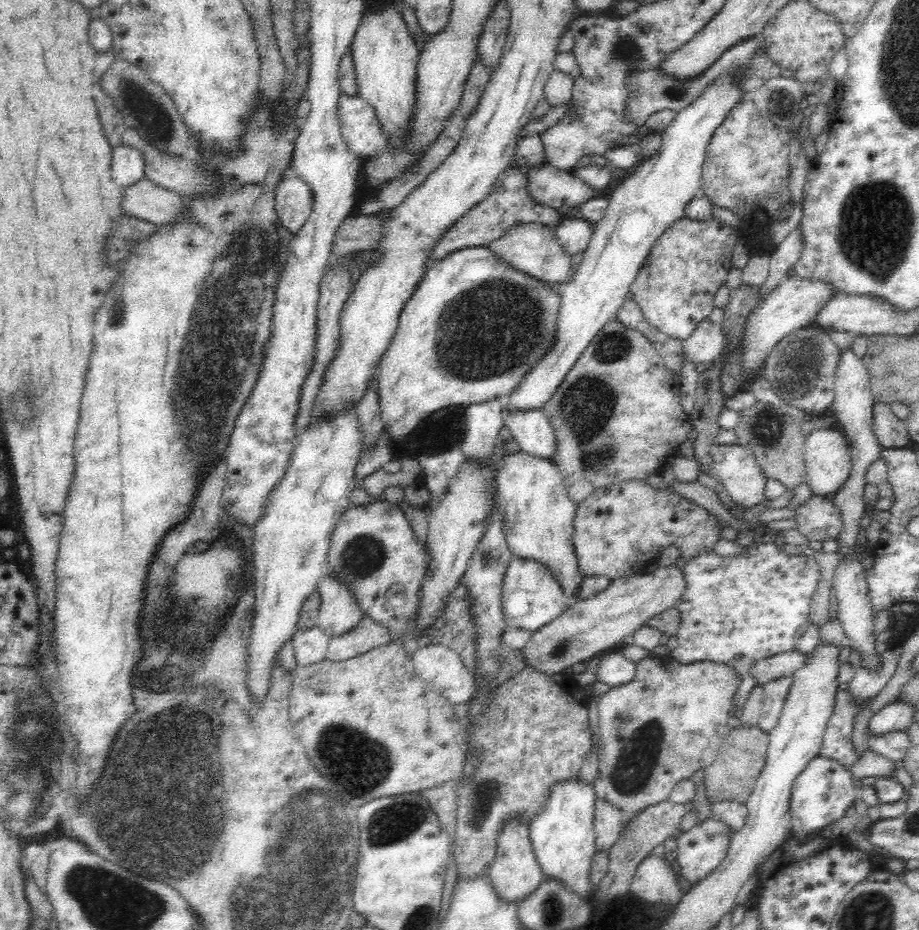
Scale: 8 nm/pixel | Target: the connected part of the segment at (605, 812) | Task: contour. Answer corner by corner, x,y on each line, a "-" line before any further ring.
597,799
595,807
593,830
596,838
594,848
595,853
601,853
610,850
621,835
625,823
632,819
633,815
621,812
616,806
604,799

